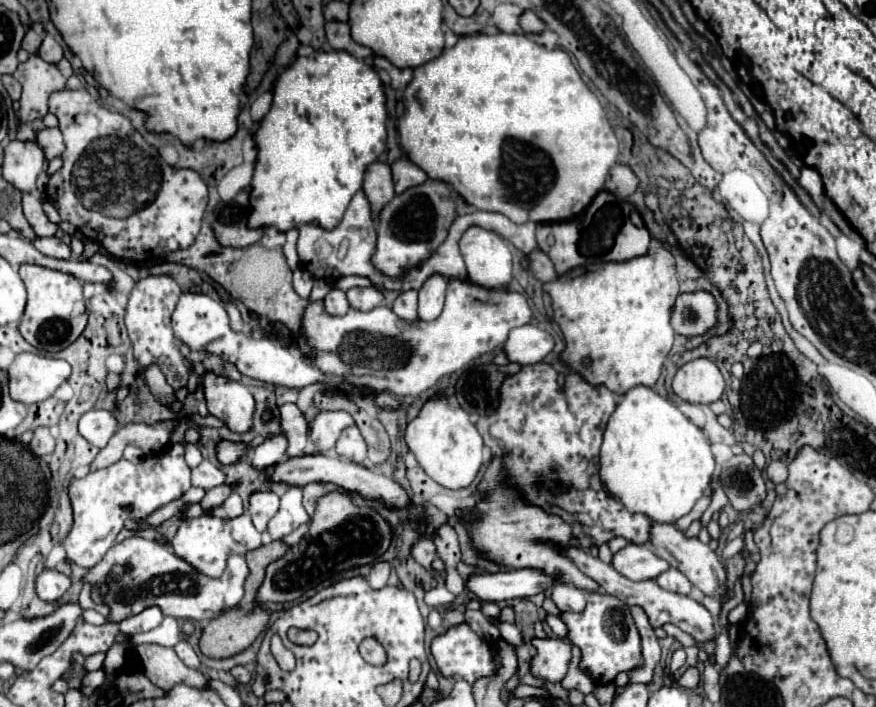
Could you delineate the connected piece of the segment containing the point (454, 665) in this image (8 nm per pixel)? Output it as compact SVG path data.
M468 623L454 625L454 627L446 629L444 633L436 635L430 643L430 651L432 651L432 657L438 665L438 671L444 677L462 677L464 681L474 683L480 677L490 677L496 669L492 643L484 637L478 637L478 633L474 633Z

